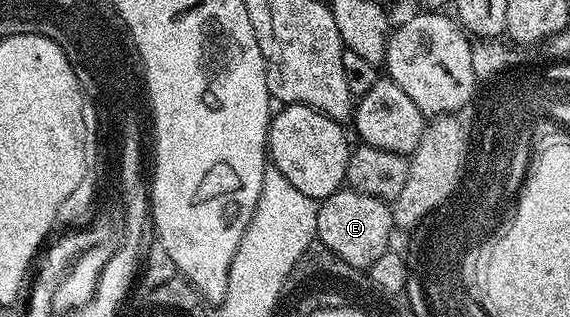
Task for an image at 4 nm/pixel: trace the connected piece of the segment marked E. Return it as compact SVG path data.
M343 188L319 203L316 236L351 269L368 270L387 250L392 214L387 201Z

